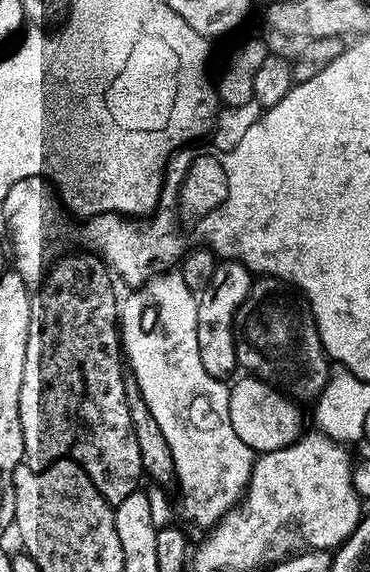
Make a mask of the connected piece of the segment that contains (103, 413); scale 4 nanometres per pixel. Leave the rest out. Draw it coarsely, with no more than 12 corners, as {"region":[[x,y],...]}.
{"region":[[47,267],[30,304],[24,462],[111,507],[145,477],[113,275]]}

